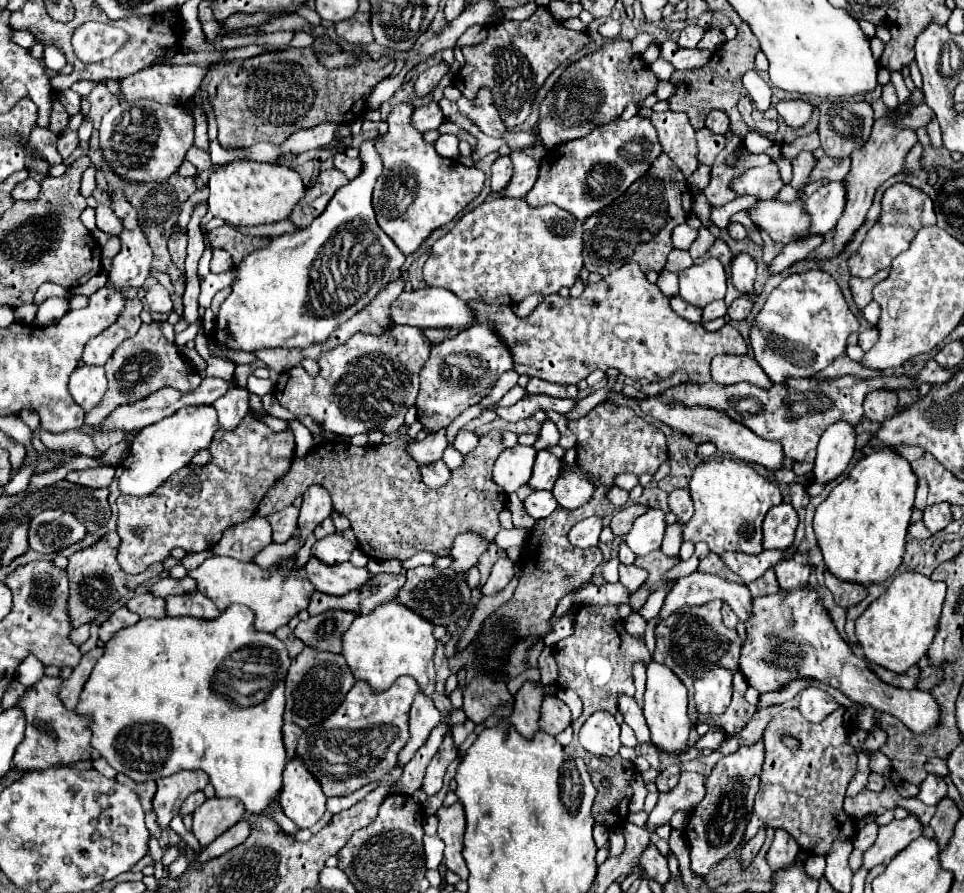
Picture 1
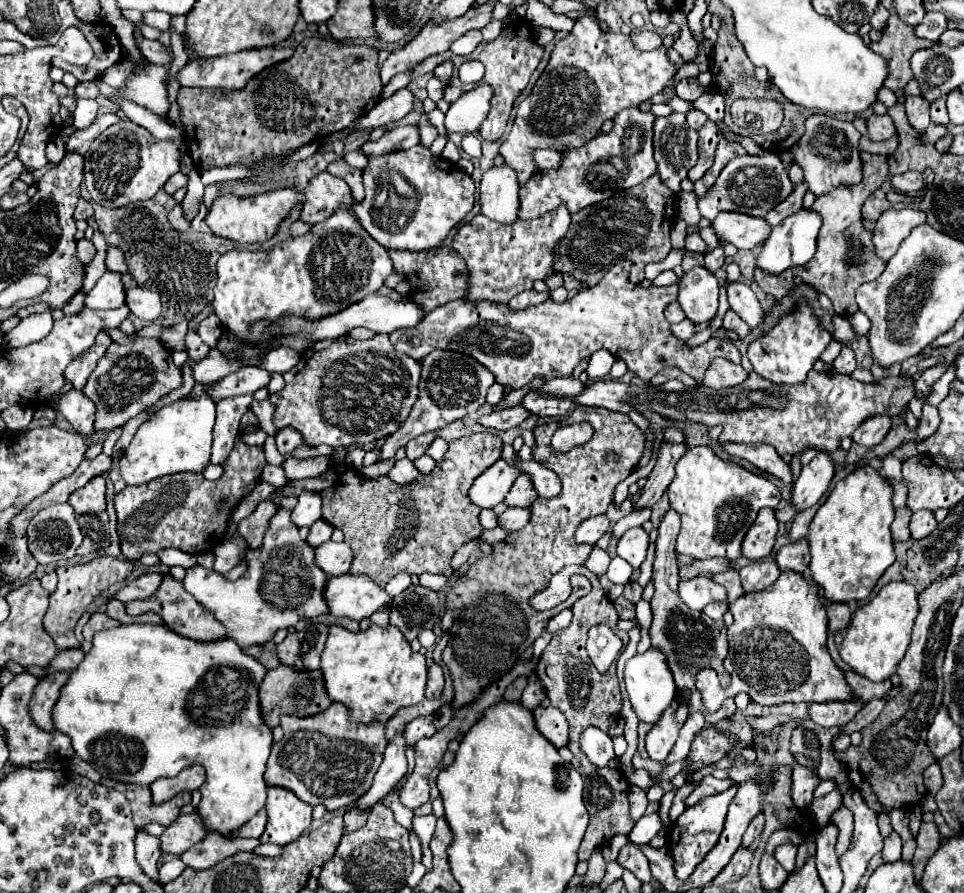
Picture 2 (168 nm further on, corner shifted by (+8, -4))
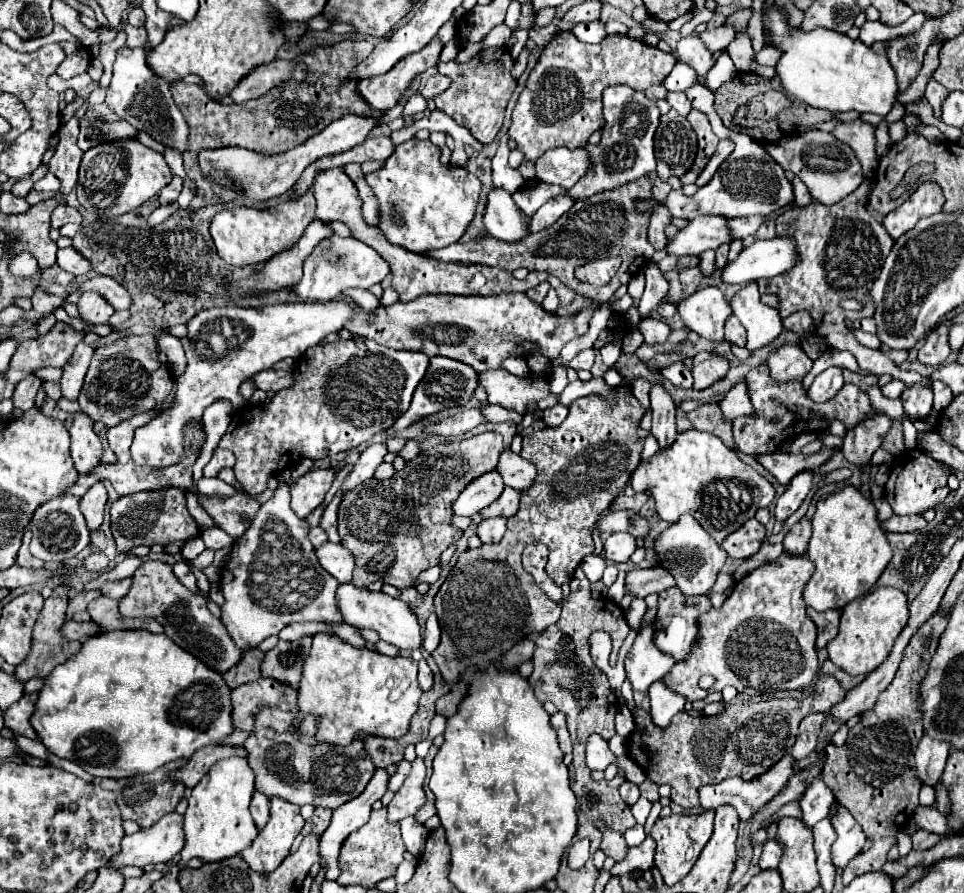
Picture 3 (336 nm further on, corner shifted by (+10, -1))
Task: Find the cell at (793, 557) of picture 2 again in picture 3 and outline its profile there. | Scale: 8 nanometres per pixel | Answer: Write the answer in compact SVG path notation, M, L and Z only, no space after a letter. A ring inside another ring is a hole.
M802 518L784 538L784 552L790 556L804 556L808 550L812 526L808 518Z

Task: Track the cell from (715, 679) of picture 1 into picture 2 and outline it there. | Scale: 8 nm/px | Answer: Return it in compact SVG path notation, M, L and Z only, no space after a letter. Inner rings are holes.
M790 569L782 571L780 577L778 577L770 587L766 587L764 591L760 591L760 593L744 593L738 601L734 601L734 603L730 605L730 613L734 615L734 623L728 627L728 655L726 655L726 659L724 659L724 669L726 669L726 671L730 673L730 677L732 677L730 687L728 687L728 689L722 689L722 687L718 685L718 675L716 675L716 671L710 669L710 667L702 669L702 671L696 675L696 689L700 691L700 695L702 695L702 685L704 685L704 705L706 705L708 711L716 711L716 709L722 705L722 701L724 701L726 697L736 697L740 691L748 693L750 699L756 701L758 705L780 705L780 703L800 703L800 701L806 701L806 703L812 703L812 701L846 701L846 699L854 699L854 697L848 697L848 685L844 685L842 671L834 665L834 661L832 661L832 657L830 657L830 653L828 653L828 649L826 649L828 619L826 619L826 613L824 613L822 603L818 601L818 587L816 587L812 581L808 581L802 573L796 573L796 571L790 571Z

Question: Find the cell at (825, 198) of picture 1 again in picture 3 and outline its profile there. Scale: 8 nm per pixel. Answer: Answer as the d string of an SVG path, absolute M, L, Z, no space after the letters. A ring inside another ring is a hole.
M774 236L770 240L756 240L754 244L746 246L732 264L726 264L722 280L728 284L736 284L736 282L744 284L744 282L760 280L760 278L772 278L772 276L784 274L786 270L792 270L796 262L798 262L798 246L794 246L794 238Z

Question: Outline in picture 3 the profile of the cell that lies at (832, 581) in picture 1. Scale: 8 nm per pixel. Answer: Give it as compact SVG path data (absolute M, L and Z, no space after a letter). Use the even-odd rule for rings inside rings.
M808 610L808 616L816 622L818 626L818 640L816 640L816 648L824 648L836 634L838 634L838 626L840 626L840 610L826 610L826 614L818 614L816 610Z

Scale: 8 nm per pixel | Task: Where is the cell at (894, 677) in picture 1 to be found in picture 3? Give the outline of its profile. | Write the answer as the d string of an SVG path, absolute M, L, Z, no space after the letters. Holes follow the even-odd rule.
M820 674L814 688L814 694L804 700L770 694L748 698L738 694L734 700L726 702L726 712L720 716L680 712L672 718L668 728L654 726L650 714L638 708L634 714L636 730L632 738L628 738L630 756L644 768L648 778L672 786L672 802L682 808L694 808L698 806L698 788L702 784L720 782L728 776L742 776L748 780L764 774L772 764L790 754L802 718L812 712L826 712L848 694L848 690L828 674Z

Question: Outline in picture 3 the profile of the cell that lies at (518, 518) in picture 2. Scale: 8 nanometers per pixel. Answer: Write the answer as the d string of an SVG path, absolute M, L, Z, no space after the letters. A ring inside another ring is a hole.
M502 516L498 518L490 518L490 520L484 520L480 526L478 526L478 536L482 542L490 544L490 542L498 542L504 532L506 532L506 522Z

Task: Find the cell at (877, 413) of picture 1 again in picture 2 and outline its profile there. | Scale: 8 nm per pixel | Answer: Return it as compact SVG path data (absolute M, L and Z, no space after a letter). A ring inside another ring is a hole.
M870 417L868 421L864 421L864 425L860 425L860 429L852 433L852 441L862 447L874 447L886 437L890 427L892 427L890 417Z

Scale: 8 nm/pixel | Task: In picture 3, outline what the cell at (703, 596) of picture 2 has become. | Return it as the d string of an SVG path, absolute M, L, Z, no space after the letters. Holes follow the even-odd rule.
M684 514L676 524L670 524L656 540L656 552L660 554L660 562L670 574L676 578L676 586L686 594L686 596L702 596L706 594L714 582L718 570L726 562L726 552L702 530L702 526L690 518L690 514Z

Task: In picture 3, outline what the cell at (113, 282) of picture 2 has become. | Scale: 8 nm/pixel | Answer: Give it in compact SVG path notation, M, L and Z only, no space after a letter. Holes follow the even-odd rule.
M86 292L78 300L78 312L86 322L108 324L108 318L114 314L114 308L106 304L106 298L94 292Z

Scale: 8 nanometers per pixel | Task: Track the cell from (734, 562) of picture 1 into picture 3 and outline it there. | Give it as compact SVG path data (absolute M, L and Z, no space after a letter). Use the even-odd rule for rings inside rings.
M646 568L646 570L632 570L626 576L626 590L630 588L638 598L646 598L648 594L668 590L676 586L674 576L664 568Z

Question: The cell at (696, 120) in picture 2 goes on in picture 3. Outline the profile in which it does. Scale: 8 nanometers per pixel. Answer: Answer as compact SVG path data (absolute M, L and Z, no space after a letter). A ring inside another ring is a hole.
M668 92L666 100L668 100L668 104L670 104L678 114L682 114L682 116L688 116L690 110L692 110L692 104L690 104L690 100L686 98L684 92Z

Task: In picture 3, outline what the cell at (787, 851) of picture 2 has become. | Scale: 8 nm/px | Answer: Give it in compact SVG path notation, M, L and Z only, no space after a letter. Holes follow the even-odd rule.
M768 840L764 844L762 856L760 856L760 868L778 868L778 862L782 858L782 844L778 840Z

